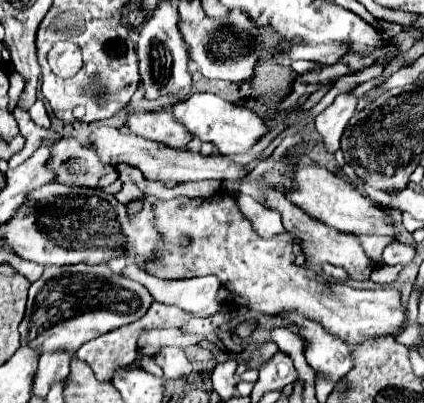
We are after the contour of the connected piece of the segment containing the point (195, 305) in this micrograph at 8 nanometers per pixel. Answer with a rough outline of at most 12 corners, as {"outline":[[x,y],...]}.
{"outline":[[127,261],[123,275],[145,284],[157,302],[211,316],[217,276],[161,280]]}

